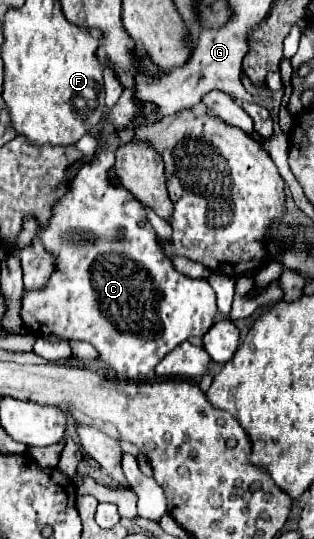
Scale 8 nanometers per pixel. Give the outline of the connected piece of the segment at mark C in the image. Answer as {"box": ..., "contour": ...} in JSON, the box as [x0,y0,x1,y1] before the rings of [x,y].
{"box":[21,121,217,381],"contour":[[[103,121],[105,145],[98,146],[93,165],[79,169],[71,181],[69,193],[55,205],[49,227],[41,233],[41,241],[49,253],[57,257],[57,269],[41,291],[25,291],[21,317],[25,327],[35,335],[57,335],[61,339],[87,341],[97,351],[107,367],[115,369],[117,377],[141,381],[153,373],[155,365],[179,343],[189,337],[203,337],[213,325],[217,305],[215,291],[205,279],[193,279],[179,273],[171,259],[157,245],[157,235],[149,225],[141,203],[123,187],[115,187],[107,171],[113,167],[115,149],[121,140],[114,135],[113,125]]]}

